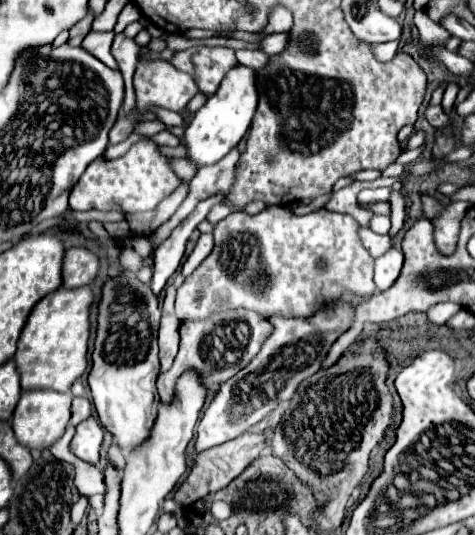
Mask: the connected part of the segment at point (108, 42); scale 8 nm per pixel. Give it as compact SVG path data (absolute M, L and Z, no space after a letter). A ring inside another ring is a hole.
M90 32L81 44L82 48L86 48L92 56L96 56L98 60L102 60L106 66L110 68L118 68L118 64L114 62L114 56L110 54L110 46L112 46L112 32Z

